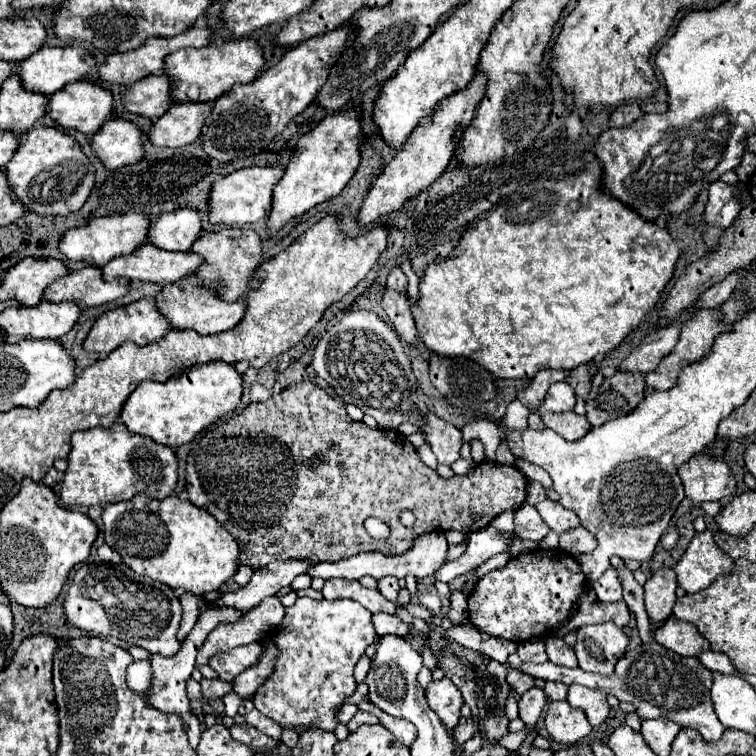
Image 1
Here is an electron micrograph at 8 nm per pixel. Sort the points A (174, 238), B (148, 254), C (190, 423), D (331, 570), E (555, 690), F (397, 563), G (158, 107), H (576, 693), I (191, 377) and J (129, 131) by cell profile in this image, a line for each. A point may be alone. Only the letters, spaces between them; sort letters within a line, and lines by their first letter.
A
B
C I
D F
E
G
H
J

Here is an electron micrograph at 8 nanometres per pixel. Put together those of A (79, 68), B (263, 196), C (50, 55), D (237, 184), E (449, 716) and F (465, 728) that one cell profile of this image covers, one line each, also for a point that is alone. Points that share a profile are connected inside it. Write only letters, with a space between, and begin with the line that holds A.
A C
B D
E
F

